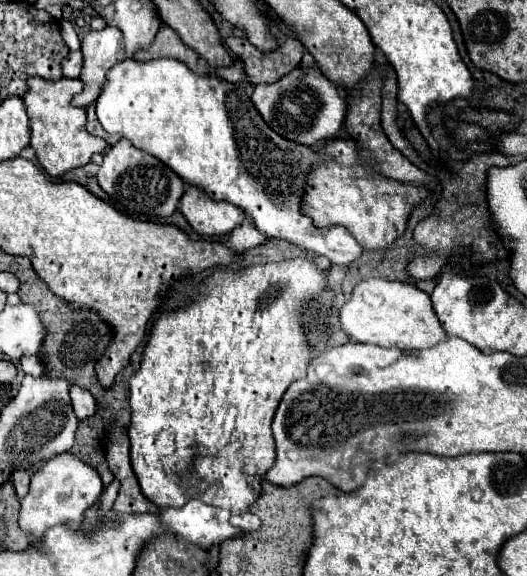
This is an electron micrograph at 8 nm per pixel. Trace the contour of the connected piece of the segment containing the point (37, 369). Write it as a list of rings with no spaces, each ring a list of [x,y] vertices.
[[[36,355],[32,357],[22,357],[20,359],[20,367],[26,375],[32,375],[32,377],[42,377],[44,375],[44,367],[40,363],[40,359]]]

